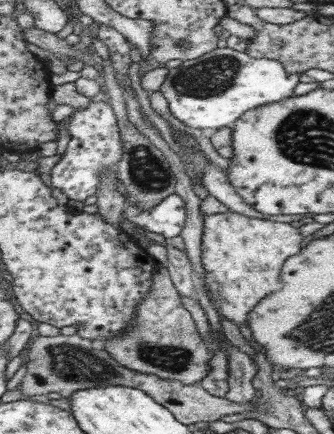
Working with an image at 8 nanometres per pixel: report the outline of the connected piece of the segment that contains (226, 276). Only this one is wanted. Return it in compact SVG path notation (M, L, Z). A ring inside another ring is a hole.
M230 211L226 214L214 214L206 217L205 220L205 235L203 240L204 247L204 268L206 269L206 288L208 288L208 292L210 298L212 298L212 302L214 302L214 306L218 308L218 312L220 315L223 315L226 319L232 320L235 324L240 326L241 324L249 324L250 317L253 316L254 309L257 308L258 305L262 304L262 301L266 300L266 296L270 296L270 294L274 294L276 290L280 290L280 286L284 286L285 284L285 276L282 270L285 270L286 261L289 260L290 257L296 256L296 254L302 252L302 249L305 248L305 244L308 242L310 238L303 236L300 233L300 227L292 226L290 223L286 222L275 222L274 220L254 218L250 216L246 216L245 214L240 214L238 212Z

